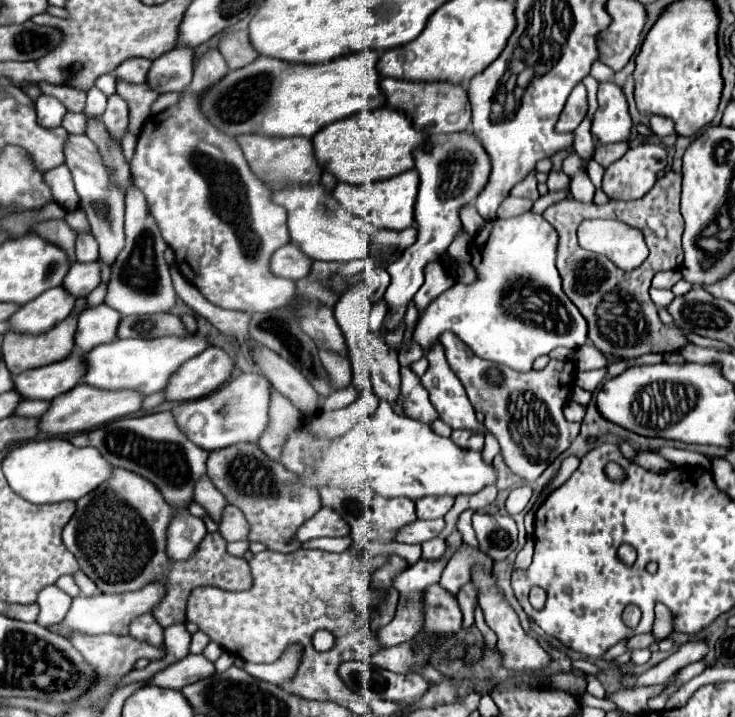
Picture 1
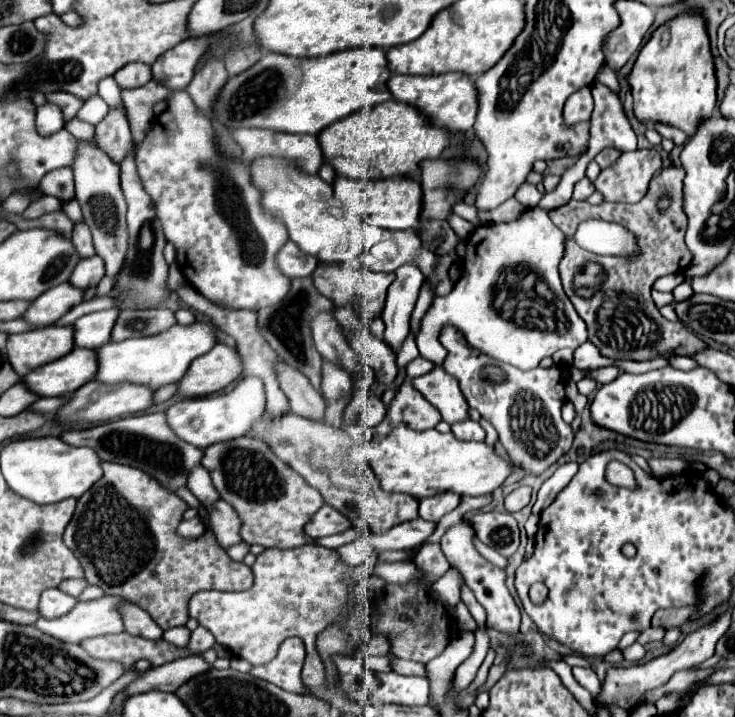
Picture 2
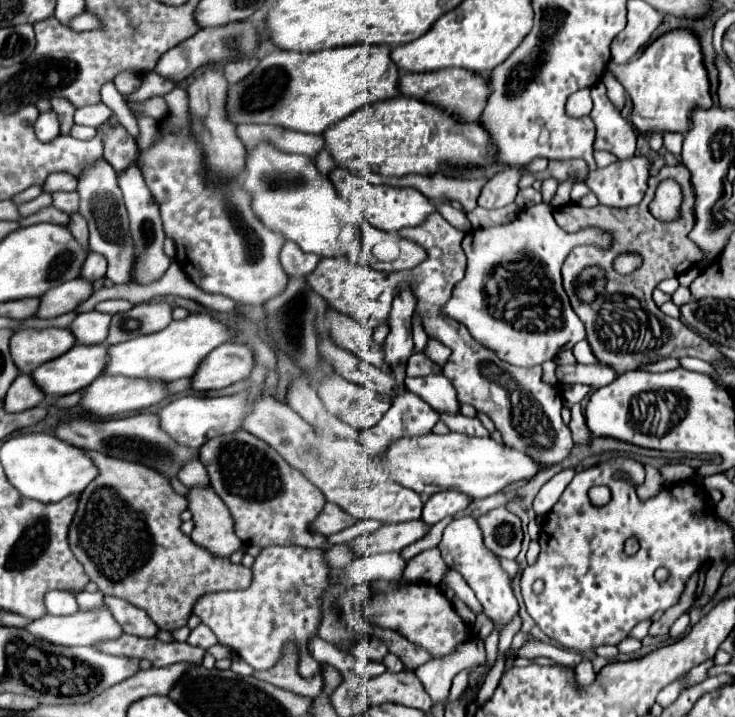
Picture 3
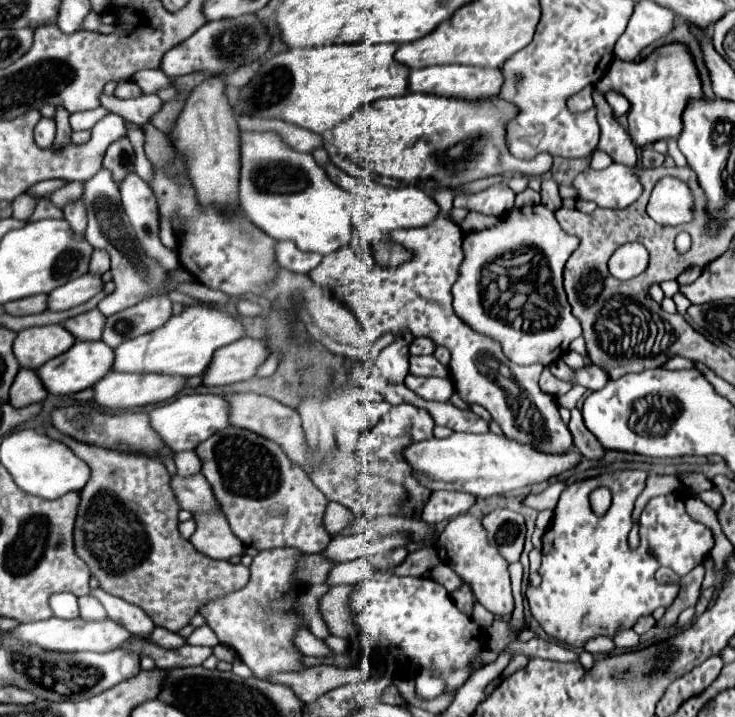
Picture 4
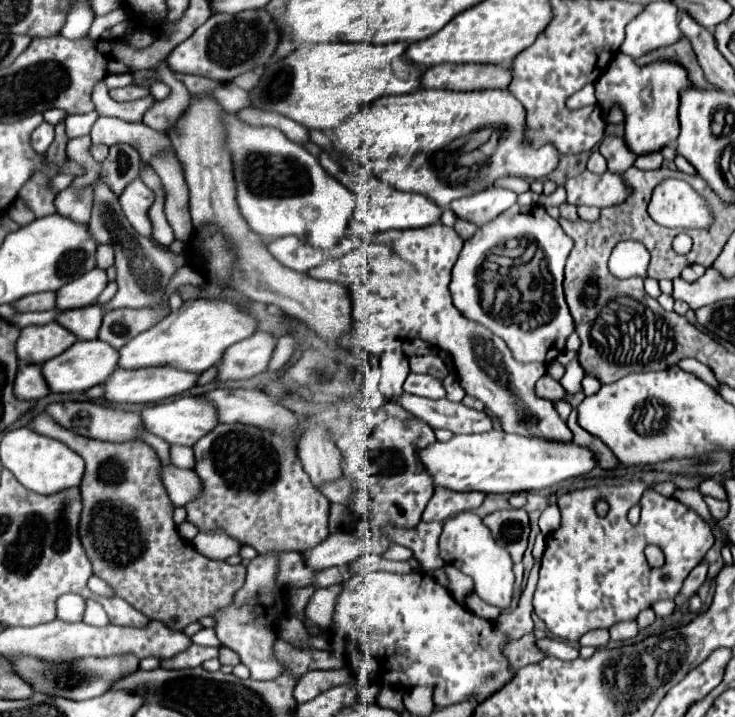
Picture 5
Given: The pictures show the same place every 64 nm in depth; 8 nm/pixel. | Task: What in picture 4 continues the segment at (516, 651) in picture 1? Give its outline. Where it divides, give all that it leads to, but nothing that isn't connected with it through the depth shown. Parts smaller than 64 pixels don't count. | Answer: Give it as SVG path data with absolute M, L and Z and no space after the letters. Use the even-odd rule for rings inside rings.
M460 514L448 522L444 532L438 538L438 556L442 564L450 566L464 582L470 584L476 600L490 610L498 618L506 618L514 610L514 596L510 590L510 576L508 576L508 562L492 548L486 540L486 530L478 518L472 514Z

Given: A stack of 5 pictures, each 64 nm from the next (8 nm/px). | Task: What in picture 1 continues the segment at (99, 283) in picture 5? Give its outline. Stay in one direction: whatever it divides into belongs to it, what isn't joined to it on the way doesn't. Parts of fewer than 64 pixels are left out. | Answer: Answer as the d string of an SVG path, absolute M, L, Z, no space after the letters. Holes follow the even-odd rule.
M62 286L50 288L28 304L20 306L10 318L8 326L14 334L40 334L62 322L74 306L74 298Z

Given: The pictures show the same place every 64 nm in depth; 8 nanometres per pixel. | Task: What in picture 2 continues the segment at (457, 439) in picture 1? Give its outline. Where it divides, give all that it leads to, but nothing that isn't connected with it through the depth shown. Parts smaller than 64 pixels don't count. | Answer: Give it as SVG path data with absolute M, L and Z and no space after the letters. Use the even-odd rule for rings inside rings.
M468 420L468 422L460 422L452 426L452 432L458 440L468 440L468 442L482 442L484 440L484 430L480 428L478 422Z

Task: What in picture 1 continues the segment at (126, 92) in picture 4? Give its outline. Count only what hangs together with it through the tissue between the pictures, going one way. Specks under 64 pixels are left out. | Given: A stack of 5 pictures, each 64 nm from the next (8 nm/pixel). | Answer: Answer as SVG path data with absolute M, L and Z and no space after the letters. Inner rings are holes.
M128 58L114 70L114 74L116 74L116 78L122 78L126 82L142 84L142 82L146 82L146 72L148 72L150 64L152 64L152 60L148 60L148 58Z

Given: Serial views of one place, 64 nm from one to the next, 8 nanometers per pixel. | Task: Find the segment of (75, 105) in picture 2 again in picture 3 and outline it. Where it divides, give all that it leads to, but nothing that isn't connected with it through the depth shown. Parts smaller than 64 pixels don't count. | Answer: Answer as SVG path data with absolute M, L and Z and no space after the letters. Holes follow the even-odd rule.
M52 98L50 100L52 104L52 110L58 114L60 118L60 132L62 134L68 134L72 124L74 124L74 112L76 112L76 106L70 104L70 100L66 98Z

